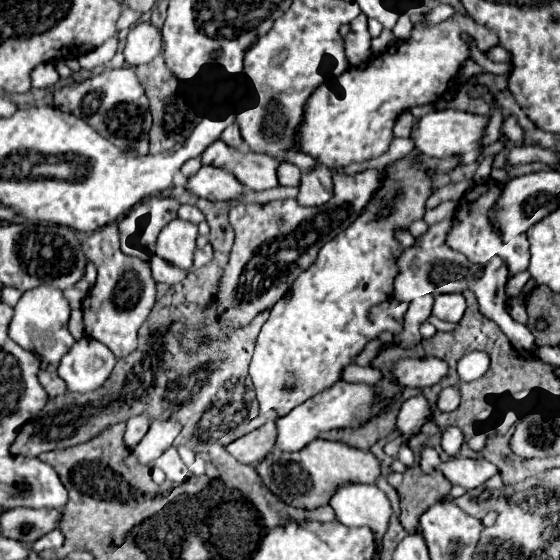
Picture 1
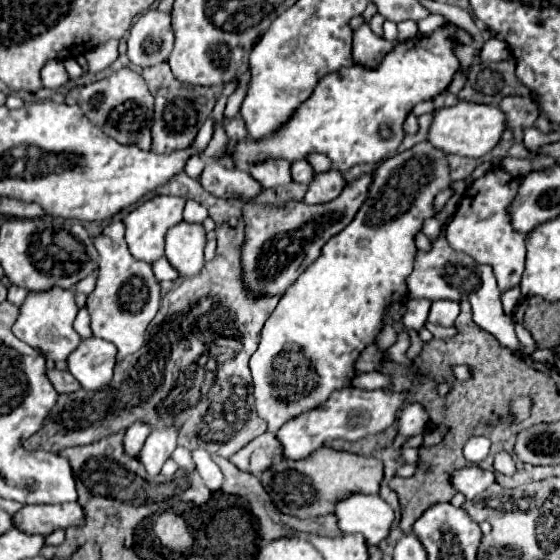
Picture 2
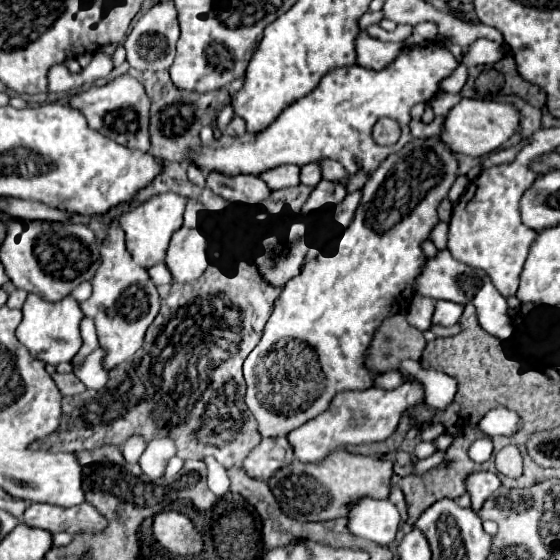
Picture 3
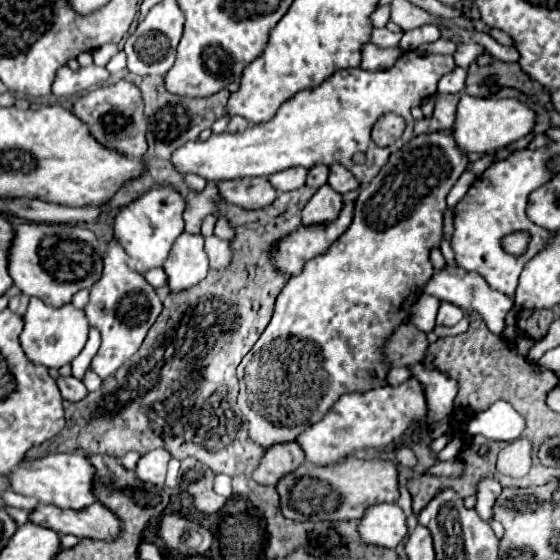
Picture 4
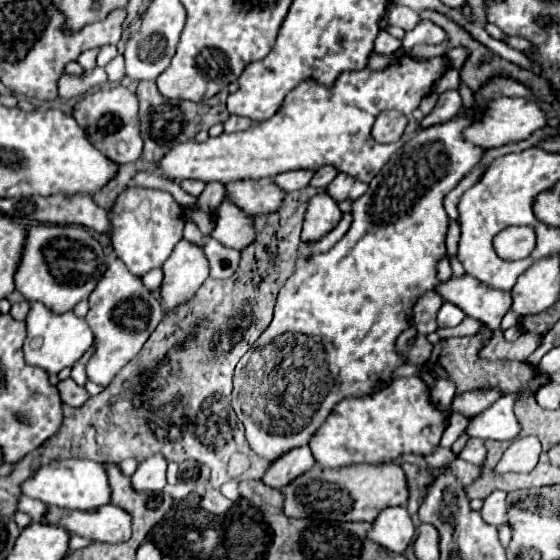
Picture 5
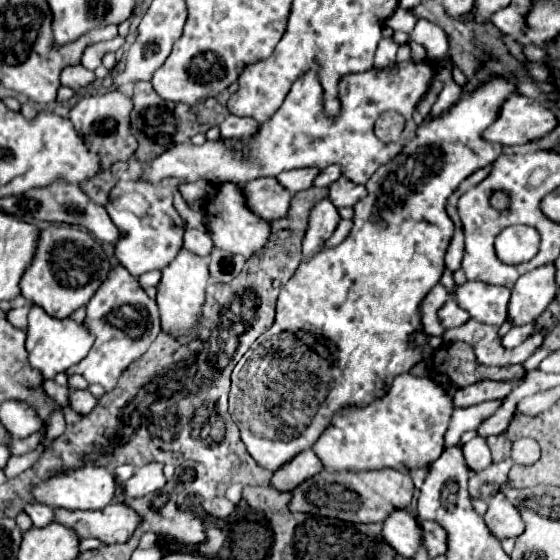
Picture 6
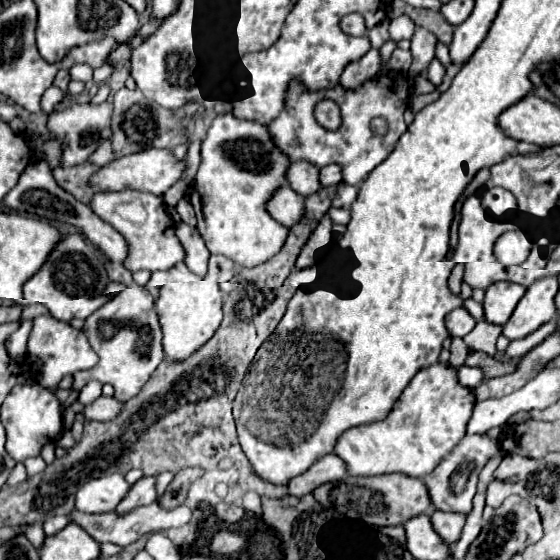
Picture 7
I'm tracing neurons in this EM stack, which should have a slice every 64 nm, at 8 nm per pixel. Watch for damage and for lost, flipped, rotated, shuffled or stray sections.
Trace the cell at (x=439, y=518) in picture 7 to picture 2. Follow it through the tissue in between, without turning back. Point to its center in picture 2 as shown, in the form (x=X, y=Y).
(x=410, y=556)

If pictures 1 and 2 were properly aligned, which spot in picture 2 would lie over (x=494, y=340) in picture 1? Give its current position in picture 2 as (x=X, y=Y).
(x=488, y=345)

